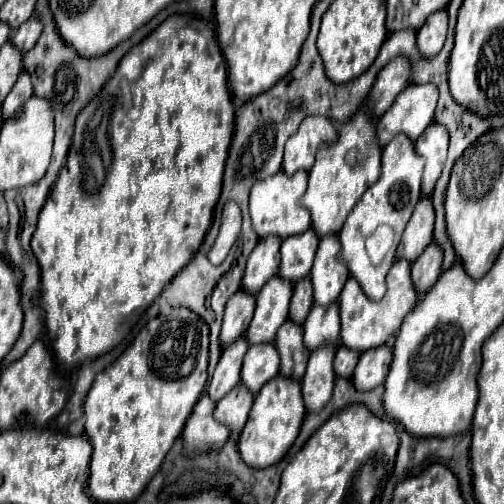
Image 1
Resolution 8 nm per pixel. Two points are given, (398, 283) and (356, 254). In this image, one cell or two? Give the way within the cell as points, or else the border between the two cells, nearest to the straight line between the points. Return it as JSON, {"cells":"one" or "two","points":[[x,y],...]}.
{"cells":"two","points":[[350,276],[357,279],[369,299],[373,301],[381,300],[387,292],[388,274],[396,259]]}

